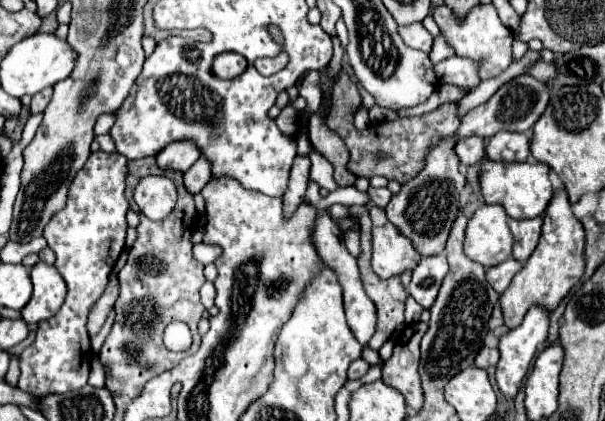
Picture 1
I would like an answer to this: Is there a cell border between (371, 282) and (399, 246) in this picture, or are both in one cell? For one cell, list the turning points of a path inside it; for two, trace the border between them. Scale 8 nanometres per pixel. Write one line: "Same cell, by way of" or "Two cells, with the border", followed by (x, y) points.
Two cells, with the border (368, 208), (372, 223), (372, 251), (370, 260), (372, 270), (378, 275), (378, 278), (381, 278), (382, 280), (387, 280), (391, 277), (400, 277)

